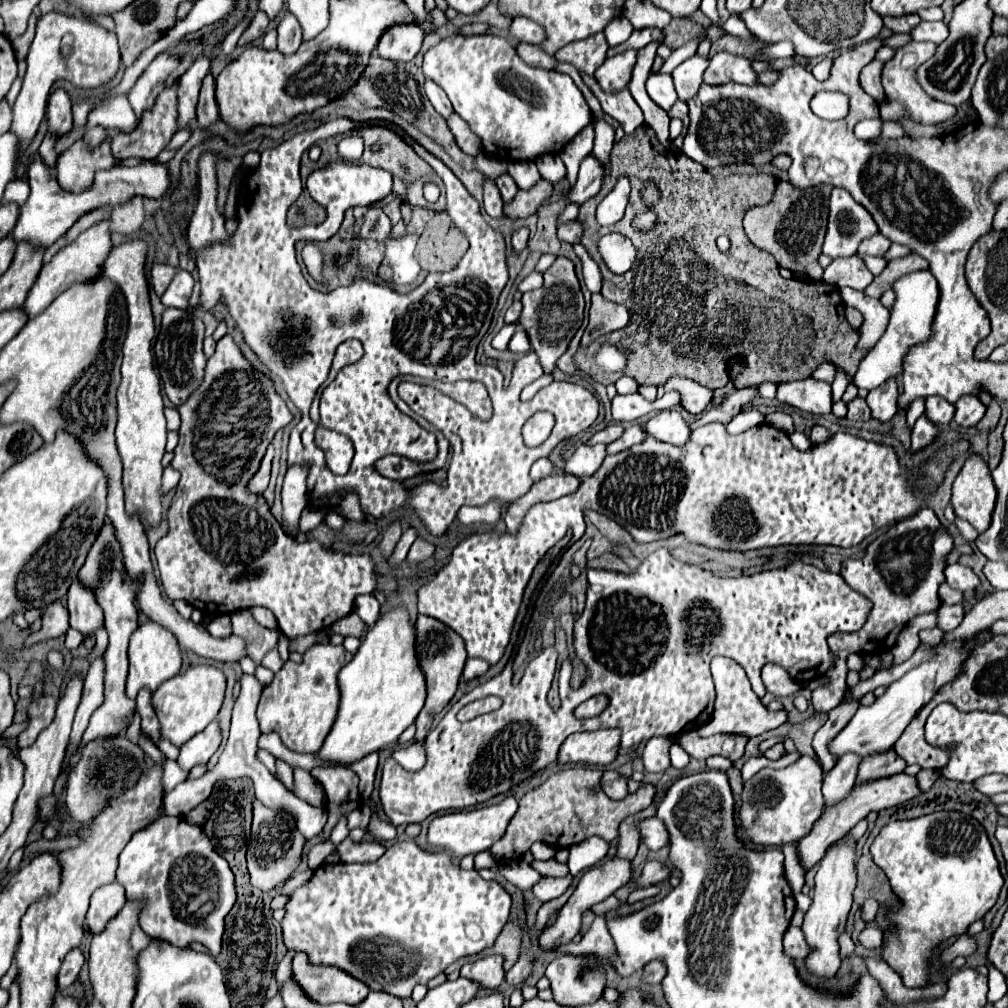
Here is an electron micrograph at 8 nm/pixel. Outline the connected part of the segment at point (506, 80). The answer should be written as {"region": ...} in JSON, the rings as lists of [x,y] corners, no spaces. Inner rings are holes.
{"region":[[[448,36],[424,54],[422,66],[426,78],[434,80],[448,94],[454,112],[468,122],[472,132],[482,140],[482,150],[500,156],[508,162],[512,160],[536,160],[542,154],[560,154],[564,144],[572,140],[586,124],[592,122],[590,108],[578,86],[570,76],[562,72],[550,72],[544,68],[532,68],[518,56],[516,48],[500,36]]]}

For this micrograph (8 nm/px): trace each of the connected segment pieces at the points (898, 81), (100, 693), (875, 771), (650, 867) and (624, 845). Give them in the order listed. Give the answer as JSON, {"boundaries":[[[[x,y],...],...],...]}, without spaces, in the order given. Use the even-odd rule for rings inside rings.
{"boundaries":[[[[910,42],[904,48],[898,50],[894,64],[892,60],[886,62],[884,72],[882,72],[882,84],[884,84],[884,92],[888,100],[900,100],[908,110],[910,110],[910,118],[916,122],[922,121],[925,124],[943,123],[948,118],[955,116],[957,109],[950,104],[932,100],[918,84],[916,80],[916,68],[924,62],[932,58],[932,52],[936,52],[936,46],[932,42]]],[[[100,654],[96,660],[92,660],[90,670],[88,670],[86,680],[84,680],[82,702],[80,702],[80,706],[76,710],[76,718],[74,718],[74,726],[72,726],[72,736],[70,736],[70,744],[68,744],[68,754],[76,752],[92,712],[102,702],[104,702],[104,656]]],[[[894,750],[876,754],[876,756],[868,756],[858,770],[858,784],[868,782],[868,780],[878,780],[878,778],[886,778],[886,776],[894,776],[904,772],[906,762],[902,758],[896,756]]],[[[646,862],[646,866],[644,866],[644,872],[642,872],[642,876],[638,878],[638,884],[636,884],[636,888],[640,888],[640,886],[650,886],[650,884],[660,884],[662,880],[666,880],[670,876],[670,870],[664,866],[664,864],[660,864],[660,862]]],[[[656,800],[652,806],[648,806],[644,812],[638,812],[634,816],[628,816],[622,824],[620,824],[620,844],[618,844],[618,852],[616,856],[620,858],[626,858],[626,860],[632,860],[636,856],[636,850],[638,850],[638,844],[640,844],[640,830],[638,830],[638,824],[646,818],[652,818],[656,816]]]]}

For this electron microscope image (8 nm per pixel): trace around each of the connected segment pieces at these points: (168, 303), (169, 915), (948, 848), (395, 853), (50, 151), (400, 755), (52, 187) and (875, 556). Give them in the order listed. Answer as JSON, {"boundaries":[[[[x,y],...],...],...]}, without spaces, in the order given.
{"boundaries":[[[[178,270],[172,284],[168,286],[168,290],[162,296],[162,304],[166,308],[180,308],[186,310],[188,308],[188,300],[194,288],[194,278],[186,272],[186,270]]],[[[162,816],[160,820],[152,822],[146,830],[136,832],[120,854],[116,880],[126,888],[128,900],[146,898],[146,906],[140,914],[140,928],[150,938],[168,940],[170,944],[176,944],[176,946],[188,946],[188,944],[200,942],[210,950],[212,956],[220,954],[224,918],[236,902],[234,874],[228,862],[214,852],[212,842],[208,840],[208,836],[200,826],[188,824],[186,820],[178,820],[172,816]]],[[[934,812],[914,820],[898,820],[886,824],[870,846],[872,860],[878,868],[884,870],[892,892],[902,902],[900,910],[888,912],[888,930],[890,936],[884,942],[882,958],[888,966],[902,978],[908,988],[926,988],[930,982],[930,964],[934,950],[954,936],[960,936],[968,926],[980,918],[996,904],[1002,890],[1004,878],[998,868],[992,844],[986,836],[986,830],[972,816],[960,812]]],[[[402,840],[376,862],[340,862],[316,868],[314,876],[288,896],[282,934],[284,946],[304,952],[310,964],[342,968],[372,992],[388,992],[404,1000],[410,998],[416,984],[426,984],[448,964],[494,946],[508,922],[510,908],[512,896],[502,884],[484,880],[476,870],[462,870],[448,852],[426,852],[414,840]]],[[[48,132],[46,138],[44,138],[44,142],[42,142],[42,146],[40,146],[40,156],[42,156],[42,160],[44,160],[46,164],[50,164],[50,168],[54,168],[56,158],[58,158],[58,154],[56,154],[56,150],[54,150],[54,144],[58,142],[58,138],[62,138],[62,134],[52,134],[52,132]]],[[[414,742],[406,748],[400,748],[392,754],[392,758],[396,762],[402,764],[402,768],[406,770],[420,770],[426,762],[426,750],[424,750],[424,742]]],[[[36,160],[32,162],[30,170],[28,170],[28,184],[32,188],[30,198],[26,204],[22,204],[20,208],[20,218],[18,224],[12,232],[14,240],[30,240],[32,244],[40,244],[40,246],[50,246],[54,244],[60,236],[64,236],[70,226],[84,214],[110,206],[110,208],[118,208],[124,206],[126,202],[130,202],[134,196],[144,196],[144,198],[152,198],[158,200],[160,196],[164,196],[170,190],[170,172],[166,164],[154,162],[154,160],[144,160],[138,166],[114,166],[108,170],[100,170],[94,186],[80,192],[80,194],[72,194],[72,192],[64,192],[56,180],[56,174],[42,162]]],[[[920,508],[914,516],[900,520],[884,534],[874,538],[860,560],[848,560],[842,564],[840,574],[846,580],[846,584],[852,590],[864,594],[868,600],[872,600],[874,608],[866,624],[858,632],[850,634],[850,638],[838,638],[838,636],[828,638],[834,662],[832,668],[828,668],[828,672],[824,674],[828,678],[828,684],[822,684],[820,688],[812,690],[812,704],[816,712],[830,712],[844,698],[846,674],[848,674],[846,658],[850,654],[878,652],[880,656],[888,652],[908,620],[926,612],[936,612],[940,608],[938,588],[944,582],[946,556],[952,550],[954,550],[954,538],[940,524],[934,510]]]]}

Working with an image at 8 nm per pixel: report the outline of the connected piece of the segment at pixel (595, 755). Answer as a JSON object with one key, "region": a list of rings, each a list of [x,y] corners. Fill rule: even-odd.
{"region":[[[594,730],[578,732],[564,740],[558,762],[586,762],[594,766],[606,766],[614,762],[620,748],[620,730]]]}

